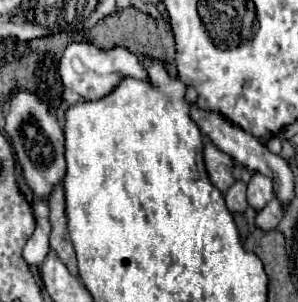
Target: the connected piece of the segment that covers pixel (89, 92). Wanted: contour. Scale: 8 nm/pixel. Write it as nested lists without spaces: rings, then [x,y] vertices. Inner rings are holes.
[[[70,43],[60,59],[58,71],[60,71],[60,79],[62,79],[64,87],[80,93],[86,101],[96,101],[96,99],[102,99],[104,95],[110,95],[116,89],[116,85],[120,83],[120,79],[124,79],[124,77],[136,77],[136,79],[148,81],[146,67],[138,55],[130,53],[124,47],[114,47],[114,49],[102,51],[102,49],[94,47],[92,43]]]

